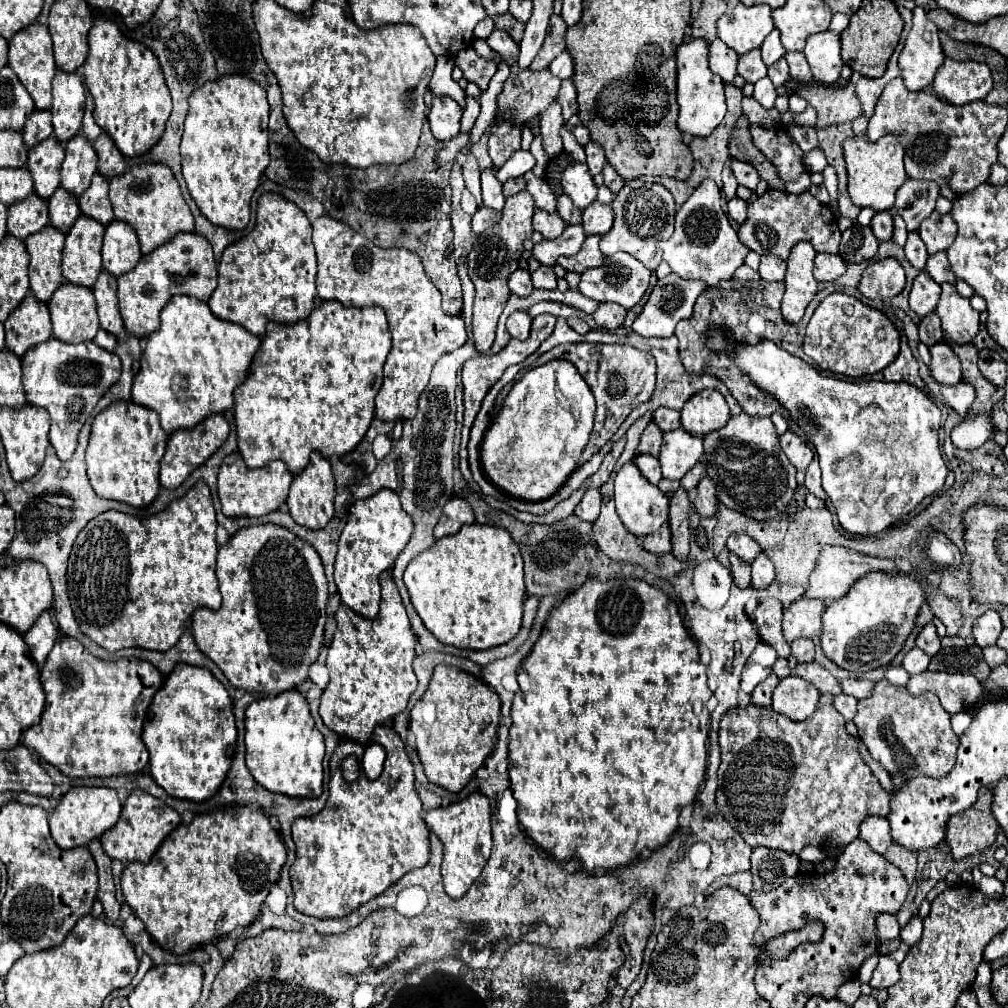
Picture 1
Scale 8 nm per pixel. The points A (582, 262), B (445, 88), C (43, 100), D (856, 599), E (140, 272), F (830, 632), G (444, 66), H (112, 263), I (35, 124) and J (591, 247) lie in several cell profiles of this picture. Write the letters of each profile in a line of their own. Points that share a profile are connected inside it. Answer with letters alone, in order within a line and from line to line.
A J
B G
C
D F
E
H
I

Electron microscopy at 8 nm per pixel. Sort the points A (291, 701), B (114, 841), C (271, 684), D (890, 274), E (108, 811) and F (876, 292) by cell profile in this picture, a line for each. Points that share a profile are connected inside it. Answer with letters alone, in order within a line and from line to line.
A
B
C
D F
E

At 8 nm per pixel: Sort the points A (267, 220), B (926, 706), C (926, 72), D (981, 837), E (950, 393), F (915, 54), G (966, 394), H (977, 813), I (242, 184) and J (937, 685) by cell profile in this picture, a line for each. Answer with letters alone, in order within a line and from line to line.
A
B
C F
D H
E G
I
J

